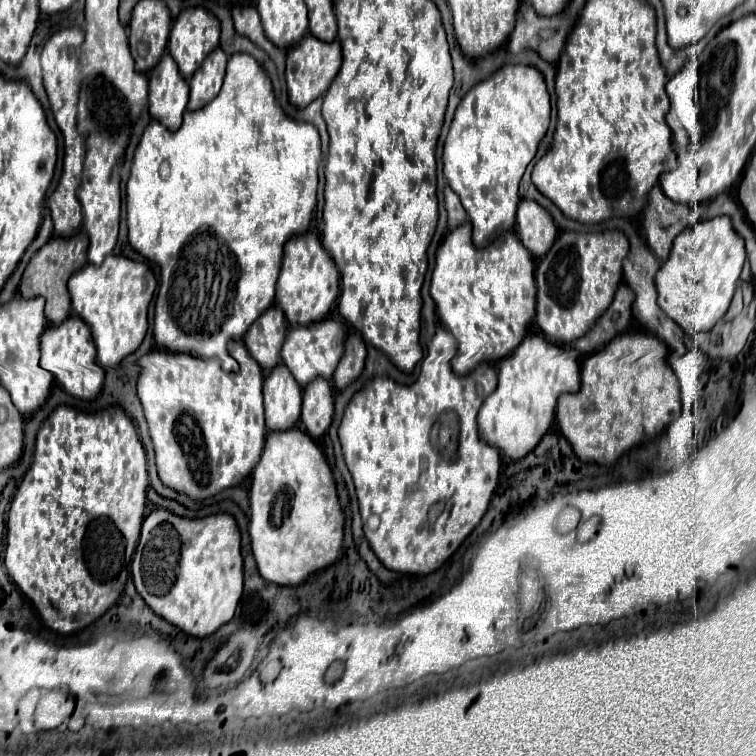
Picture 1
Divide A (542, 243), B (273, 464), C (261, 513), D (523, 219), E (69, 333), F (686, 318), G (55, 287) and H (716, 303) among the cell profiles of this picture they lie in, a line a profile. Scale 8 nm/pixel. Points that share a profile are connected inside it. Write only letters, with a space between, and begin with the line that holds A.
A D
B C
E
F H
G

